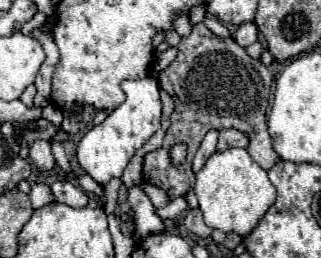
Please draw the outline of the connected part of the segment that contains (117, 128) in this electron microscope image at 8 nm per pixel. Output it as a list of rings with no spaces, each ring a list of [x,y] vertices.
[[[146,76],[146,78],[142,78],[142,80],[124,80],[124,82],[122,82],[122,90],[124,90],[124,94],[126,94],[124,104],[120,104],[116,110],[112,110],[112,112],[108,114],[108,118],[106,118],[100,126],[94,126],[90,132],[86,132],[84,138],[82,138],[80,144],[78,144],[78,154],[76,154],[76,156],[78,156],[80,166],[82,166],[98,184],[102,184],[102,186],[106,186],[110,178],[116,178],[116,176],[120,178],[122,172],[124,172],[124,168],[126,168],[126,164],[128,164],[130,158],[134,156],[134,152],[136,152],[138,148],[142,148],[144,142],[148,142],[148,138],[150,138],[154,132],[160,130],[162,102],[160,102],[160,92],[158,92],[158,82],[156,82],[156,78]]]

